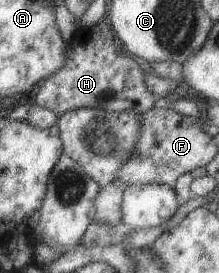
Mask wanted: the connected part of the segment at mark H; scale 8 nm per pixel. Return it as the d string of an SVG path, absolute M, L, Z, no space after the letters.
M100 19L88 29L76 29L66 43L60 69L40 81L40 89L34 95L36 105L54 113L88 106L111 112L134 110L139 115L153 107L158 97L147 90L144 83L146 73L132 56L116 51L116 43L108 25L109 22L105 23L104 19Z

